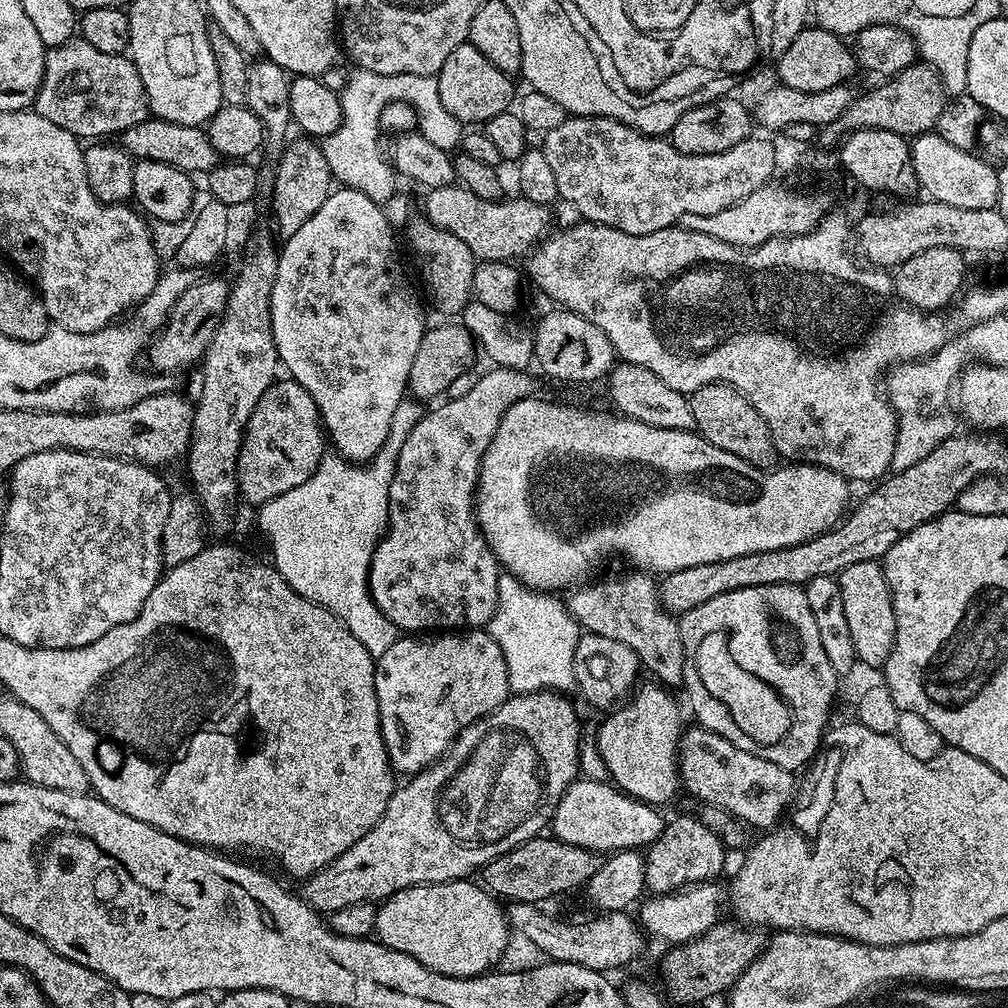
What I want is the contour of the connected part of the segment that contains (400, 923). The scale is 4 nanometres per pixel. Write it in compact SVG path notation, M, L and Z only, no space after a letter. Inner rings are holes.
M465 878L445 884L415 884L389 896L376 910L375 939L396 952L410 954L410 958L443 976L483 976L495 969L508 948L510 925L501 901L479 883L472 882Z

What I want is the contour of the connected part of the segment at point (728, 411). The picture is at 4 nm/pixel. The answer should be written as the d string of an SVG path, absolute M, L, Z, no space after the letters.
M707 384L688 396L690 410L694 414L694 428L704 440L726 450L743 460L749 460L756 468L771 469L777 463L778 453L770 426L754 410L754 406L731 384Z

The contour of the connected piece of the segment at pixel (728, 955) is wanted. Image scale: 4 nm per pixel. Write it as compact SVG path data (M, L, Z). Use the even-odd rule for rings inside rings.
M717 922L704 936L687 940L667 949L660 964L664 979L663 991L667 999L676 1004L703 1005L704 1000L723 997L746 969L766 947L766 936L759 928L749 928L739 922ZM668 991L668 992L667 992ZM672 999L672 1000L671 1000Z

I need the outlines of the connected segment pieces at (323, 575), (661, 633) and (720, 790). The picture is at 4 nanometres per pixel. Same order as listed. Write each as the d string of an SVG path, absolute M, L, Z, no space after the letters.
M406 398L394 410L390 434L367 462L353 462L339 454L325 455L320 465L294 490L259 505L260 528L272 543L271 563L302 598L330 610L366 646L372 657L385 654L398 639L398 629L378 610L368 589L368 571L376 543L388 527L390 482L398 450L406 434L424 416L421 401Z
M628 570L625 576L612 576L609 580L597 579L577 587L566 600L567 610L585 633L593 632L606 638L614 638L625 646L630 646L639 658L643 671L653 672L661 685L676 690L684 683L684 647L677 617L666 611L660 604L660 589L657 581L649 573Z
M689 727L680 737L680 782L683 791L697 796L700 804L721 807L745 825L753 824L759 830L775 829L781 823L780 815L784 816L789 811L798 787L797 777L792 776L795 775L789 769L774 766L774 762L766 762L766 758L758 758L705 728Z

